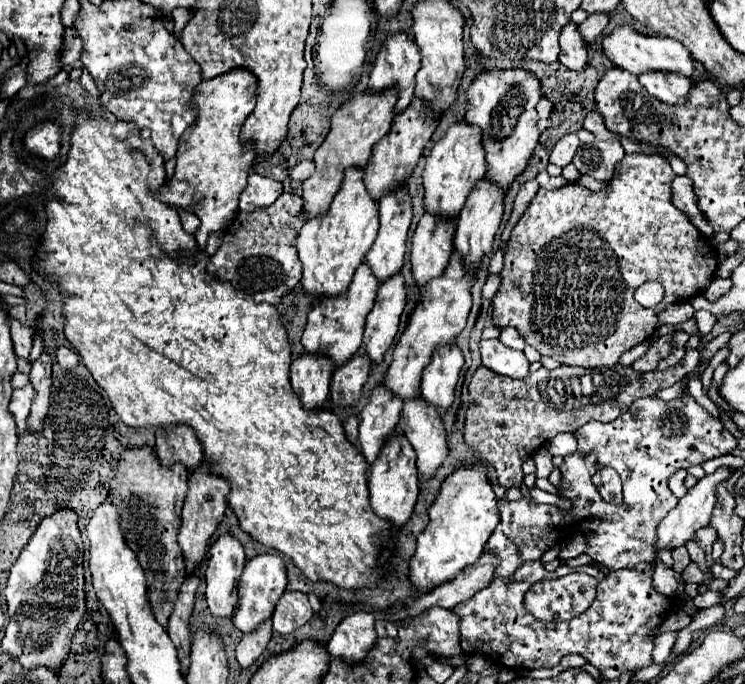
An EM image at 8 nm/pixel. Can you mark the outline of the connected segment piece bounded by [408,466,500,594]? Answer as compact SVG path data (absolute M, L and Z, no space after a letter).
M480 466L460 468L448 476L428 514L430 524L418 536L418 548L410 560L408 574L418 594L428 594L434 588L454 580L466 566L474 564L482 556L484 544L500 520L496 496L486 478L486 470Z

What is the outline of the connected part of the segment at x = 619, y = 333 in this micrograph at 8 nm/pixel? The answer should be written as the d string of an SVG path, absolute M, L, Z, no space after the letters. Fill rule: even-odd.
M636 152L624 156L614 180L604 190L594 192L580 184L568 184L558 190L540 188L508 240L510 248L504 252L504 268L500 272L502 286L492 300L494 326L514 326L526 344L534 346L542 356L584 368L610 368L626 350L648 340L660 326L658 314L668 306L702 294L718 270L718 250L672 204L674 178L668 158ZM650 280L660 282L666 296L658 306L644 308L634 300L634 290Z

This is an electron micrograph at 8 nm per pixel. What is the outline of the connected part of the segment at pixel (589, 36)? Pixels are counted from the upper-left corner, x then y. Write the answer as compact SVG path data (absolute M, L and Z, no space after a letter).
M590 14L578 28L580 28L580 34L582 34L582 38L584 38L584 42L588 44L588 46L592 46L596 40L598 40L598 36L600 36L600 32L608 26L608 16L606 14Z

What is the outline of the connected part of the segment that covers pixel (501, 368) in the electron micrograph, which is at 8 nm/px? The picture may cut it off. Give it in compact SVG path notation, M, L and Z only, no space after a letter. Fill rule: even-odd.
M482 340L480 352L482 352L482 364L492 372L510 378L524 378L530 374L530 362L526 360L524 352L508 348L500 340Z

